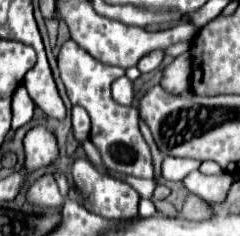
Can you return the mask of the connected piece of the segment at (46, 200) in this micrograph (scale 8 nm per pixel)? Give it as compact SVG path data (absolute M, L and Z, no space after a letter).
M43 176L39 178L27 192L27 200L31 204L39 204L39 206L45 206L49 210L57 210L63 206L65 198L61 196L59 188L57 188L57 182L53 176Z

